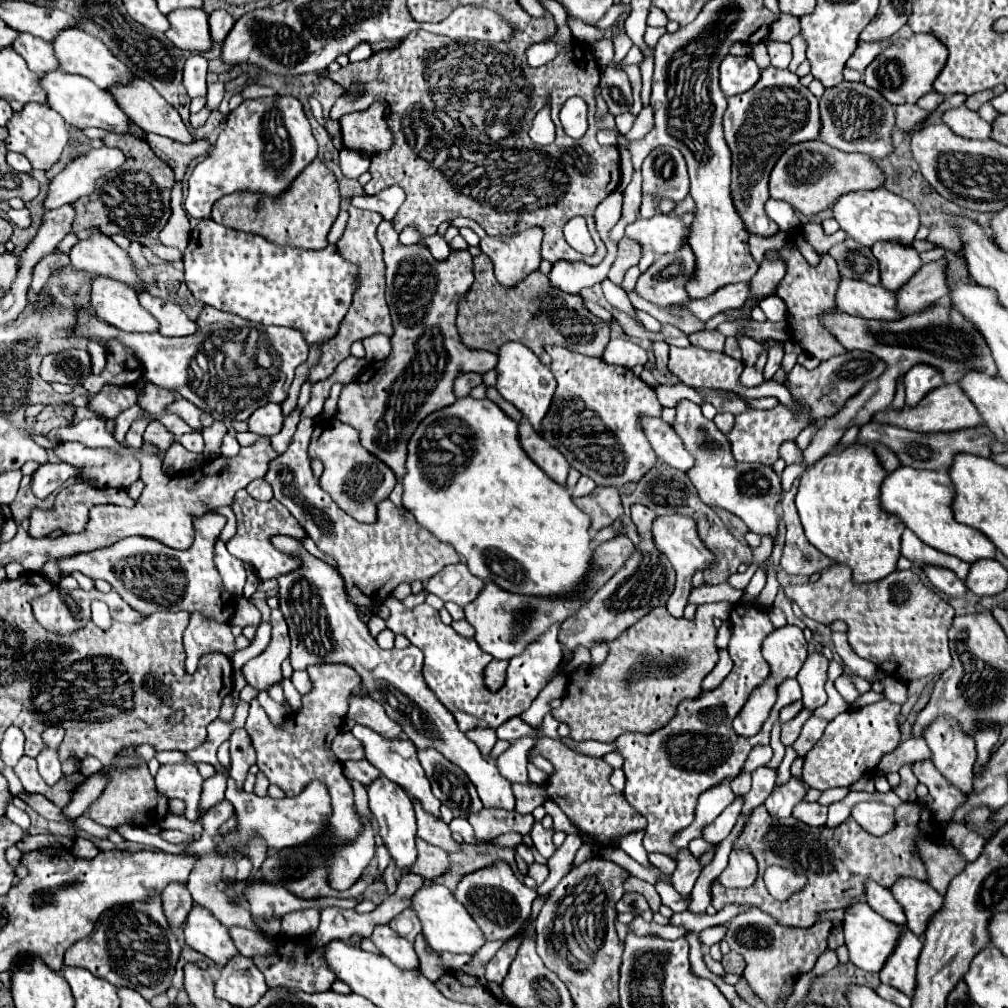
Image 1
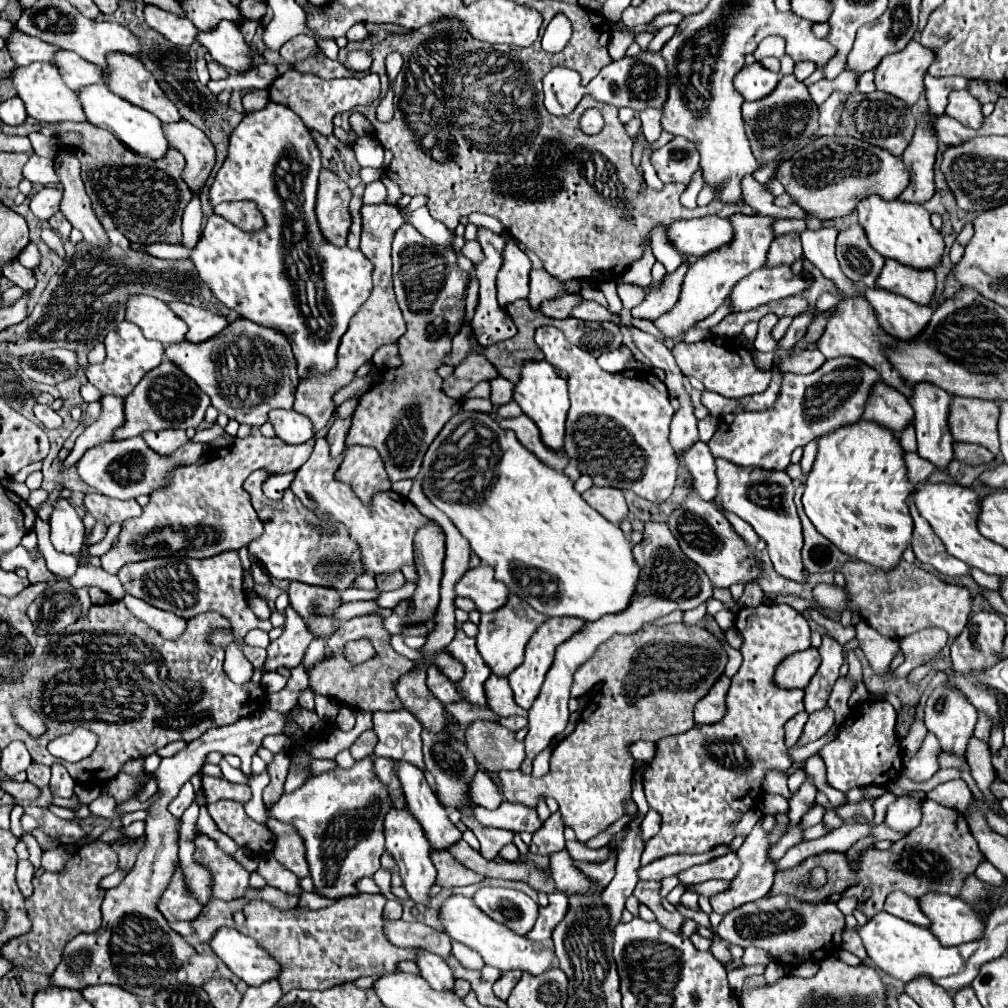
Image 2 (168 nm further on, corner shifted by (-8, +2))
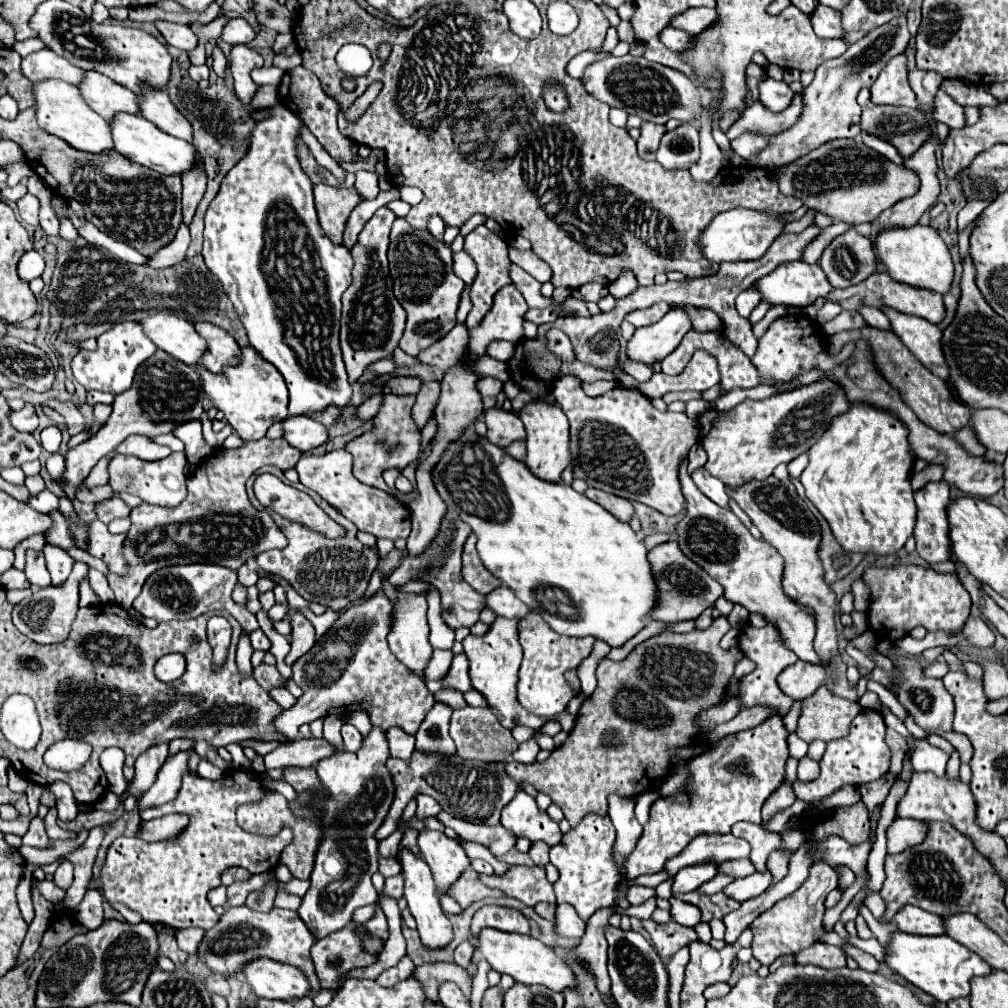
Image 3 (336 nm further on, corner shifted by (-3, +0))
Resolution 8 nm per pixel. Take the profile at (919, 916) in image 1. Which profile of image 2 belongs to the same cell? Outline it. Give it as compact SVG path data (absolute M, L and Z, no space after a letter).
M927 893L919 899L923 913L933 921L929 927L941 945L961 945L983 937L985 919L981 919L971 905L961 899Z

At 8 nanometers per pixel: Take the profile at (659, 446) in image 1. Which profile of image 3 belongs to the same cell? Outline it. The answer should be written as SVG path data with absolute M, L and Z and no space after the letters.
M698 467L694 473L692 473L692 479L696 483L696 487L710 499L714 501L716 505L720 507L726 507L728 505L728 495L724 491L724 483L712 475L708 475L708 471L704 467Z

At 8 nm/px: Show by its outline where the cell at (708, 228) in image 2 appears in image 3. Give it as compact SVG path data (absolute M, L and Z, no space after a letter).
M732 209L726 213L716 215L708 227L700 233L700 251L702 255L712 261L712 263L722 263L722 261L752 261L760 259L764 251L772 245L772 241L780 235L784 223L778 221L778 215L764 215L752 209Z

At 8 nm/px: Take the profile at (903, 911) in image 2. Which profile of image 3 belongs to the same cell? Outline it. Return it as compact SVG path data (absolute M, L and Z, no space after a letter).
M904 905L894 915L892 921L900 931L908 931L912 935L942 935L944 933L944 925L942 925L942 919L938 919L938 915L922 911L920 907L914 907L914 905Z

